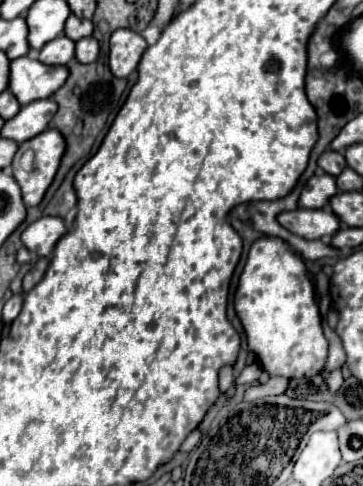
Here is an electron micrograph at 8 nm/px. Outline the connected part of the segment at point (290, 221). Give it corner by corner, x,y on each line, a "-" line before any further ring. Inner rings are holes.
327,206
319,210
297,208
289,212
281,212
277,214
277,222
281,222
281,226
287,228
289,232
301,238
307,238
307,240
319,240
323,236
333,236
339,228
337,216

